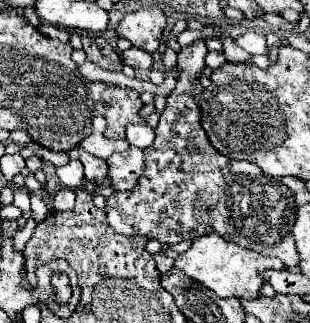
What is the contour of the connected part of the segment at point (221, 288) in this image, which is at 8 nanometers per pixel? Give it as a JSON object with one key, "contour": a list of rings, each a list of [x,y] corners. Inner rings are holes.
{"contour":[[[208,233],[192,241],[192,247],[184,253],[178,255],[174,261],[174,269],[180,269],[186,277],[202,283],[210,291],[214,291],[222,299],[258,299],[260,297],[260,287],[262,287],[262,277],[260,273],[266,269],[282,269],[282,261],[274,257],[264,257],[258,255],[250,249],[244,249],[236,243],[226,241],[218,233]]]}

